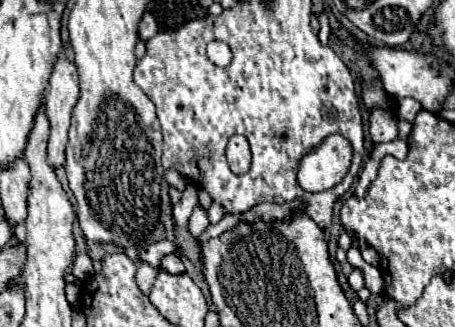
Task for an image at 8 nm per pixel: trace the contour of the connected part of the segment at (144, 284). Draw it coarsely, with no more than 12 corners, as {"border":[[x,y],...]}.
{"border":[[141,263],[137,271],[137,285],[149,295],[155,277],[161,269]]}

